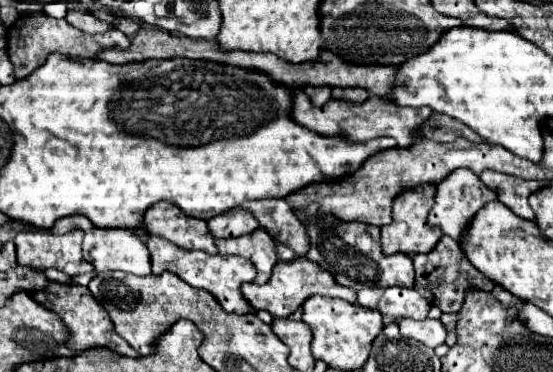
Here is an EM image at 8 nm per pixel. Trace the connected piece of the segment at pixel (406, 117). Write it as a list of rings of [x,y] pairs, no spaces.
[[[298,89],[296,97],[294,97],[294,109],[292,109],[292,117],[294,121],[298,121],[300,125],[320,133],[320,135],[344,135],[352,141],[368,141],[368,139],[376,139],[382,135],[394,137],[398,141],[398,147],[410,147],[416,137],[418,137],[418,127],[428,121],[432,117],[432,109],[430,107],[400,107],[390,99],[378,97],[378,95],[370,95],[364,103],[352,103],[352,101],[344,101],[344,99],[330,99],[326,105],[322,107],[314,107],[312,101],[308,99],[308,95]]]

